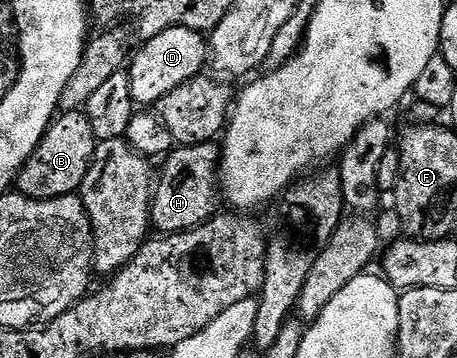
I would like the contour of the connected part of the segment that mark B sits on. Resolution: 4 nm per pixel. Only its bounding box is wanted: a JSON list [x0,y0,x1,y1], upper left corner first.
[16,111,97,199]

